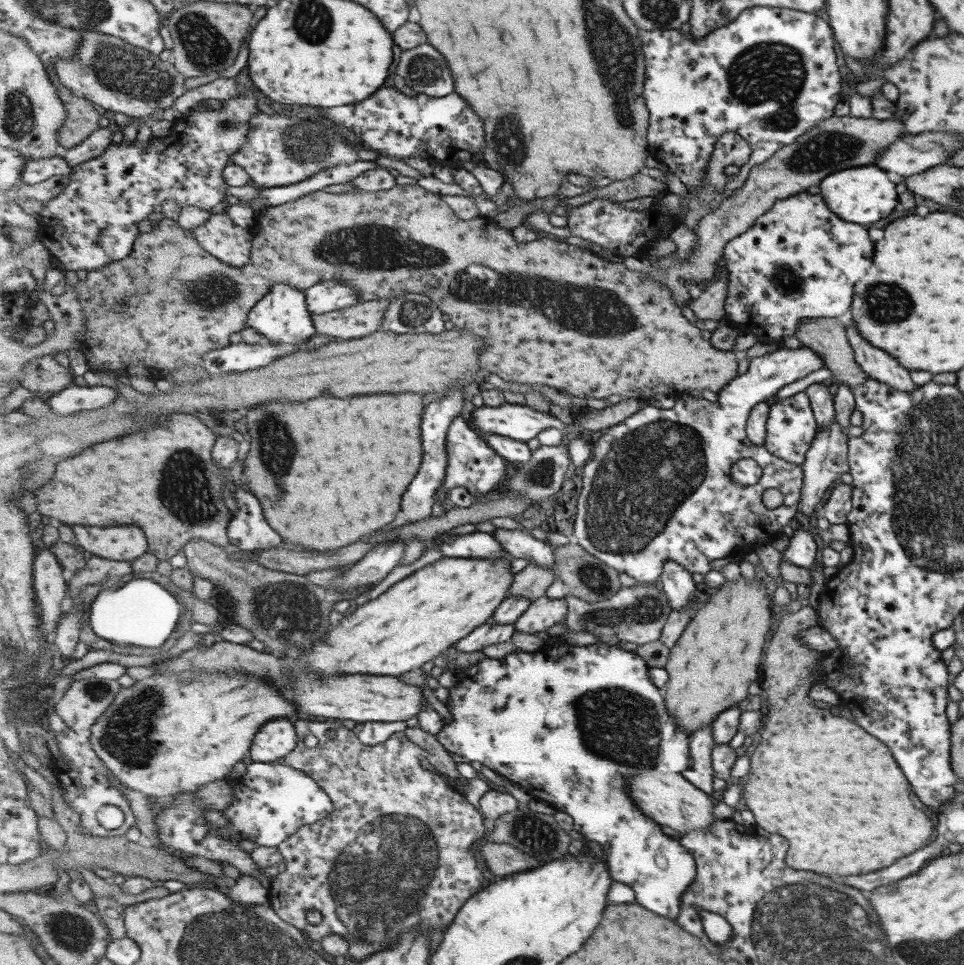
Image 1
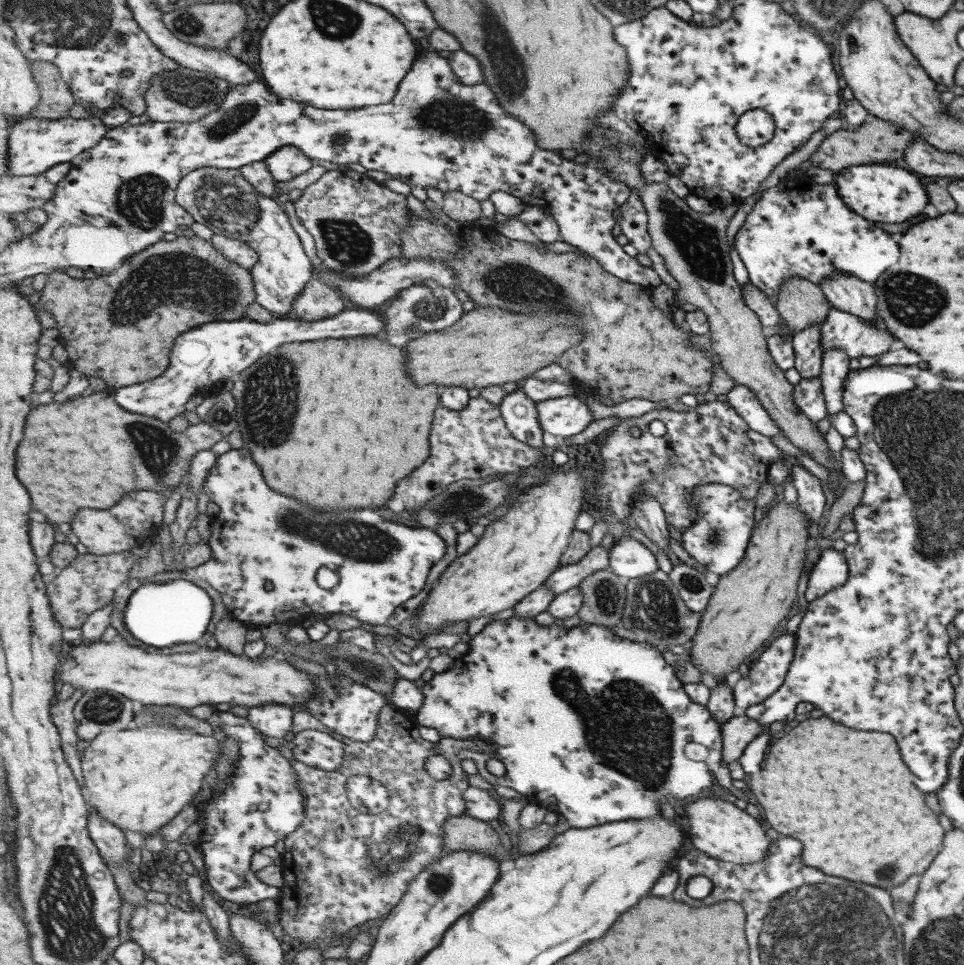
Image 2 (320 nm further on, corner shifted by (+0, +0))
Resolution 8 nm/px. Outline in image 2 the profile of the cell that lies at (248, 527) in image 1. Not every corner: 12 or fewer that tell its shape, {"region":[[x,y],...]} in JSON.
{"region":[[218,456],[196,578],[245,624],[379,626],[451,553]]}

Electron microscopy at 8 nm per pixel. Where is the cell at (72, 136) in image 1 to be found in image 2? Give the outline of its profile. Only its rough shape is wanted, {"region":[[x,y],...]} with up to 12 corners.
{"region":[[30,61],[41,91],[31,116],[67,118],[79,100],[49,61]]}

